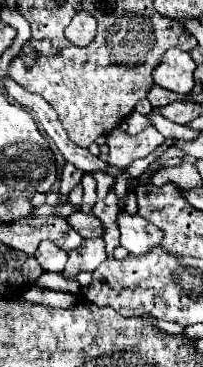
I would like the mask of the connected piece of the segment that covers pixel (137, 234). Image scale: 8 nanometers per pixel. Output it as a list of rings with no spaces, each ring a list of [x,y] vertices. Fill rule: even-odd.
[[[126,211],[120,213],[118,227],[120,227],[120,245],[134,255],[146,255],[162,245],[164,233],[150,221],[142,219],[140,215],[128,215]]]

